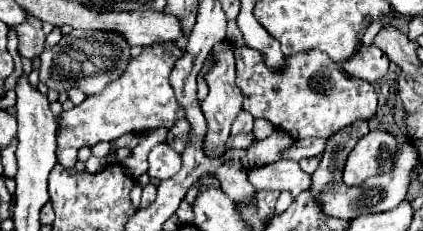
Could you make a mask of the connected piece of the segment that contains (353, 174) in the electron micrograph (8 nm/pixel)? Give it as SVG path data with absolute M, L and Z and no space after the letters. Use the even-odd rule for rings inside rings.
M370 131L364 135L344 167L344 185L360 187L368 177L388 173L398 155L398 141L388 131ZM382 161L382 167L380 167Z

